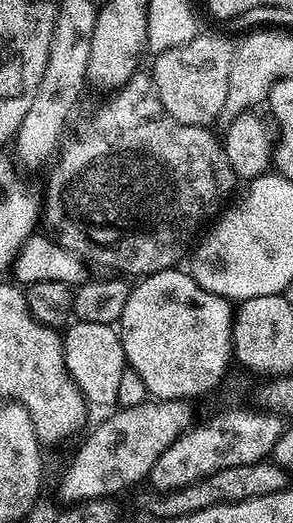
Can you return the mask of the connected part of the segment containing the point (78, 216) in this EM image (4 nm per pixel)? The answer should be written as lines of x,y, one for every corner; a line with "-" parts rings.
137,71
128,81
115,90
113,97
108,97
89,117
84,117
76,126
71,126
70,132
61,140
58,156
51,162
52,170
48,173
48,182
44,185
44,205
42,201
42,225
45,225
52,240
59,244
66,252
89,265
101,265
104,269
117,269
117,274
127,275
132,279
146,278
152,273
163,269
171,269
181,264
180,260
189,252
193,244
192,236
200,229
203,221
211,222
229,204
233,196
232,188
238,184
234,167
230,167
230,159
226,155
221,138
211,132
211,128
203,125
187,125
178,123
166,107
162,107
162,99
147,72

